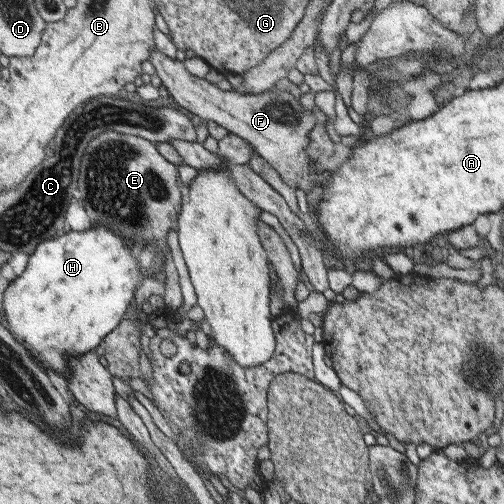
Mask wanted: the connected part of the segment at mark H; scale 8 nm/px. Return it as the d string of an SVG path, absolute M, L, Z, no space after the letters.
M95 226L90 229L85 229L83 231L69 231L63 233L58 237L51 240L43 241L35 247L33 253L28 254L27 265L25 265L25 270L23 273L17 275L15 279L9 281L9 285L3 291L2 296L2 306L3 312L5 313L6 326L5 328L9 330L13 335L12 337L19 338L18 342L21 346L24 346L28 351L33 350L32 359L38 364L38 366L44 368L49 368L53 372L57 372L61 377L69 376L69 372L72 371L67 365L67 356L81 356L85 352L89 352L91 348L95 348L99 342L103 341L109 334L111 334L119 324L121 323L121 316L133 296L133 288L135 284L139 282L139 268L137 268L137 262L129 256L129 252L121 246L121 236L117 236L117 232L113 232L111 228L105 228L105 226Z

